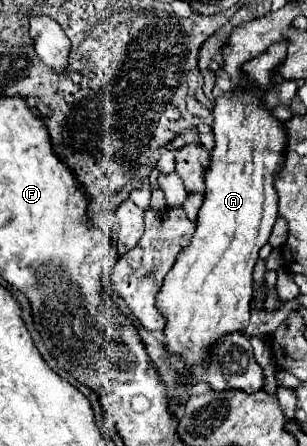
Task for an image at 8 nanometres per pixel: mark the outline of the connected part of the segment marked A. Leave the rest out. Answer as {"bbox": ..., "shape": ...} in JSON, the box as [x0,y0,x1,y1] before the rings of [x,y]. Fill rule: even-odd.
{"bbox":[157,43,287,377],"shape":[[[273,43],[267,53],[243,65],[243,75],[249,79],[247,85],[223,91],[215,99],[215,149],[205,171],[205,201],[197,213],[197,229],[157,293],[157,309],[167,319],[163,331],[165,349],[185,363],[183,377],[189,367],[207,363],[209,349],[221,337],[243,333],[249,325],[253,265],[277,219],[275,179],[287,149],[285,123],[271,115],[265,93],[285,55],[287,43]]]}

